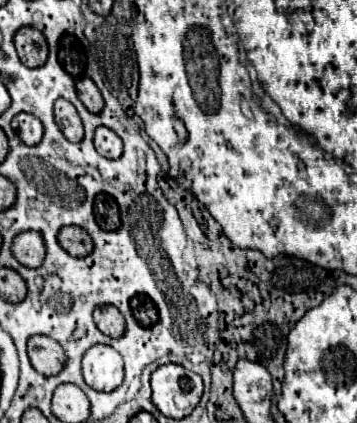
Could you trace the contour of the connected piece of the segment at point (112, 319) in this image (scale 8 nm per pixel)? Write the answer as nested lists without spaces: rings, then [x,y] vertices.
[[[105,305],[105,307],[97,307],[95,313],[95,323],[97,329],[109,337],[123,337],[125,333],[125,319],[119,313],[119,309],[115,309],[113,305]]]

